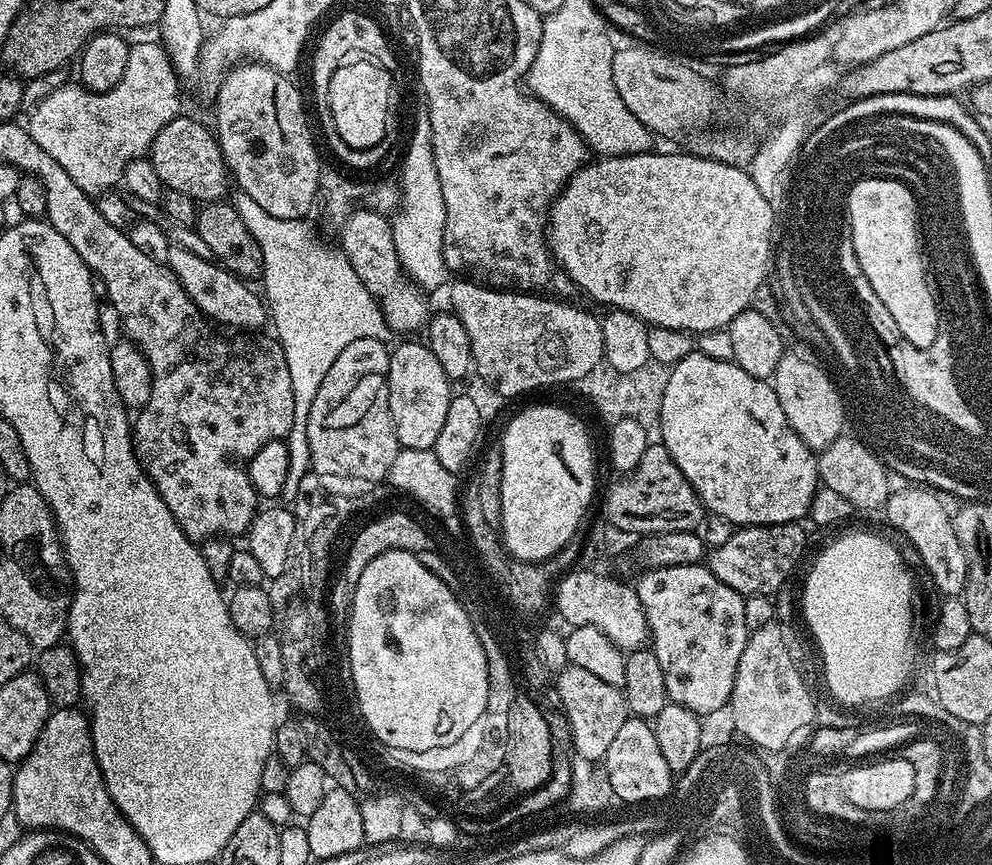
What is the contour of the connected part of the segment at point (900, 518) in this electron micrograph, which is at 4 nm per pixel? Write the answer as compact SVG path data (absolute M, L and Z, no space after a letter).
M906 486L901 492L893 491L887 500L888 520L896 528L904 531L904 536L916 547L932 584L944 598L956 598L963 593L966 582L966 554L962 542L958 542L953 517L948 516L944 504L924 486Z

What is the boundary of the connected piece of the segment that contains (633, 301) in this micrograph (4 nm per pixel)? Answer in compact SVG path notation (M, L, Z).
M659 150L634 154L633 156L606 156L593 159L593 161L593 164L592 161L585 163L583 168L578 169L576 173L571 176L568 183L565 184L564 189L560 191L556 201L552 203L552 207L548 214L546 239L548 241L548 248L552 252L552 257L556 260L557 264L559 264L560 269L572 279L573 285L575 285L579 291L581 288L590 299L597 300L600 304L605 304L605 309L618 312L629 312L651 327L657 328L658 326L666 326L670 330L682 330L683 332L691 332L693 334L727 329L729 322L731 322L731 320L740 312L743 312L745 308L749 307L749 305L753 303L752 299L755 297L757 298L758 293L761 291L756 286L756 280L758 274L762 272L764 251L766 251L766 209L764 209L764 204L761 202L762 194L758 194L758 186L754 186L751 175L749 175L743 167L734 164L723 164L717 160L709 160L706 156L694 156L691 154L679 156L676 152L659 152Z

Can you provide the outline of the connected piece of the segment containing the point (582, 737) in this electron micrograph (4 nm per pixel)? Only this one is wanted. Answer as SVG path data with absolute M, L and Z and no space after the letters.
M568 664L555 673L556 696L559 707L564 709L572 731L572 747L581 761L603 761L606 750L610 750L610 741L618 735L622 722L630 718L628 704L624 700L623 691L610 682L602 682L590 670L582 670L582 666Z

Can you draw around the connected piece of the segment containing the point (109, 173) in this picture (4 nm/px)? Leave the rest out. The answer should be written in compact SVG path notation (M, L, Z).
M144 40L135 42L129 47L126 72L122 76L122 80L118 86L111 88L110 91L89 92L87 88L79 83L66 84L58 87L56 90L48 93L33 110L29 120L26 120L26 127L31 137L38 142L38 146L42 146L42 150L46 150L46 154L50 154L50 158L54 158L54 162L58 162L58 166L62 166L62 170L66 170L66 174L70 174L70 178L74 178L74 182L78 182L78 186L82 186L82 190L89 194L103 194L109 190L115 189L117 185L123 181L124 167L132 160L140 157L147 157L152 150L154 138L158 136L162 127L168 125L176 116L181 115L180 108L180 79L176 74L174 66L165 51L163 45L156 40Z

